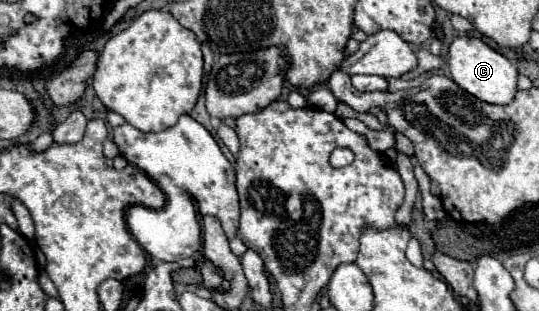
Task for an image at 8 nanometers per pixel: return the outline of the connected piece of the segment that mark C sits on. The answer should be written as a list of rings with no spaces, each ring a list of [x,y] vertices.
[[[468,35],[454,37],[454,41],[448,47],[448,67],[456,85],[468,91],[470,95],[478,97],[480,101],[486,101],[492,105],[508,105],[518,91],[516,89],[518,71],[514,69],[514,65],[504,55],[490,49],[478,37],[468,37]]]

